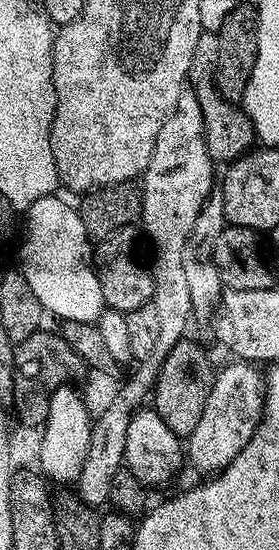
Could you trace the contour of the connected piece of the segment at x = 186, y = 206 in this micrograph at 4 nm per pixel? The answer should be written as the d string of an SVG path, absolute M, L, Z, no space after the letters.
M184 92L180 96L180 100L176 100L176 108L170 113L168 120L164 120L164 125L160 127L160 132L156 136L156 148L152 148L152 160L148 160L146 173L141 175L140 178L140 189L142 191L140 226L145 236L147 234L150 237L151 244L154 245L154 268L152 267L154 294L152 301L160 316L160 336L156 340L156 348L152 348L149 360L143 361L139 365L142 367L130 379L127 377L121 383L121 385L123 384L122 391L107 404L106 411L99 418L97 415L96 421L90 427L88 456L84 456L79 469L82 471L79 474L77 471L76 474L76 482L78 478L76 494L91 508L102 508L102 505L105 507L109 503L112 476L116 476L116 472L123 469L124 466L125 437L131 415L145 403L142 402L145 398L147 401L148 395L153 391L154 381L158 379L159 364L166 359L168 352L172 352L174 345L187 337L186 325L190 322L190 313L196 306L196 300L188 288L188 279L184 273L184 244L188 242L188 236L192 232L192 224L196 222L196 216L202 211L206 197L215 189L216 174L214 178L214 169L216 169L215 163L206 147L202 109L193 92Z

